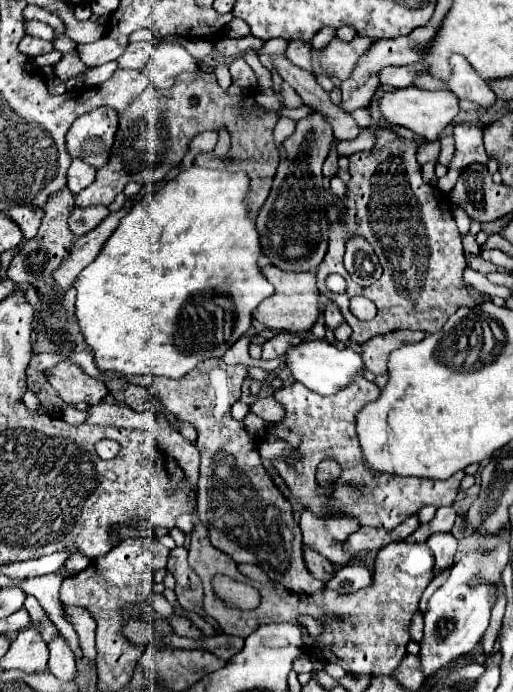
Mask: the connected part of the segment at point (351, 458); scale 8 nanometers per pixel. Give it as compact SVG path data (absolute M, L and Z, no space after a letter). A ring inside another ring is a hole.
M357 378L353 386L347 386L335 396L313 394L301 382L295 382L287 388L279 388L273 392L273 398L283 404L285 418L279 422L267 422L265 430L275 440L287 442L293 450L299 452L299 456L297 458L279 456L271 460L271 466L285 480L291 494L309 512L321 516L325 514L331 516L341 512L349 516L353 514L359 526L391 530L399 526L405 518L417 514L427 504L441 508L441 506L453 506L453 502L457 500L459 484L465 472L457 472L447 480L429 480L429 478L403 478L403 476L399 478L393 474L375 474L365 466L359 438L355 432L355 416L367 402L377 400L379 394L381 394L379 386L365 378ZM327 458L339 462L341 466L341 476L333 482L333 488L321 488L315 478L317 466Z

